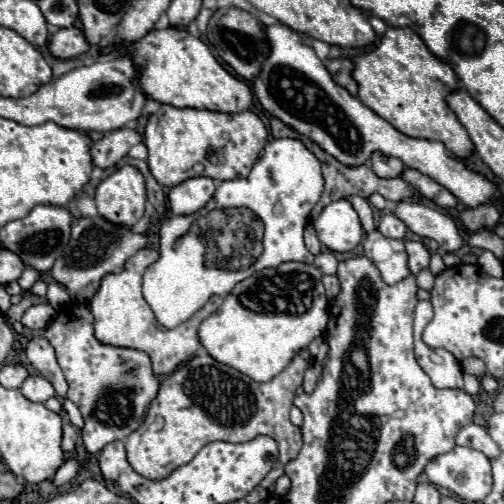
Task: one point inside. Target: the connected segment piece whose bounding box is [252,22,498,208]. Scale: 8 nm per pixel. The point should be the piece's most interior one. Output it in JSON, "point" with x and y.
{"point":[294,85]}

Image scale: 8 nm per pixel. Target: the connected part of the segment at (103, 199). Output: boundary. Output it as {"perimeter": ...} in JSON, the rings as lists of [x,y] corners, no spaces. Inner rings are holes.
{"perimeter":[[[122,166],[96,188],[98,214],[114,224],[134,226],[146,204],[144,176],[134,166]]]}

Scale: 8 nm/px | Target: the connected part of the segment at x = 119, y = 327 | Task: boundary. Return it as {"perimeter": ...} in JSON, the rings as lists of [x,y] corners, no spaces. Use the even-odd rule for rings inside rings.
{"perimeter":[[[142,248],[140,252],[136,252],[126,262],[122,272],[104,276],[100,290],[96,292],[96,296],[90,302],[90,308],[94,314],[94,334],[100,342],[110,344],[110,346],[128,346],[128,348],[146,352],[152,360],[154,372],[158,376],[162,376],[162,374],[174,372],[182,362],[186,362],[194,356],[194,352],[200,346],[198,326],[202,320],[206,320],[212,312],[216,312],[220,308],[222,296],[212,296],[190,320],[182,322],[180,326],[176,326],[172,330],[160,326],[154,318],[152,308],[148,306],[148,302],[142,296],[142,276],[144,276],[146,268],[150,264],[154,264],[158,258],[160,258],[160,254],[152,248]]]}

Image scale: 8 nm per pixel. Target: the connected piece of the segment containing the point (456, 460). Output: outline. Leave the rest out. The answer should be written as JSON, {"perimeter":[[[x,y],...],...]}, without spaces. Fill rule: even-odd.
{"perimeter":[[[456,446],[452,452],[440,454],[432,458],[424,468],[428,480],[436,486],[442,486],[454,494],[458,494],[464,502],[482,502],[490,490],[492,490],[492,472],[490,472],[490,460],[472,448]]]}

